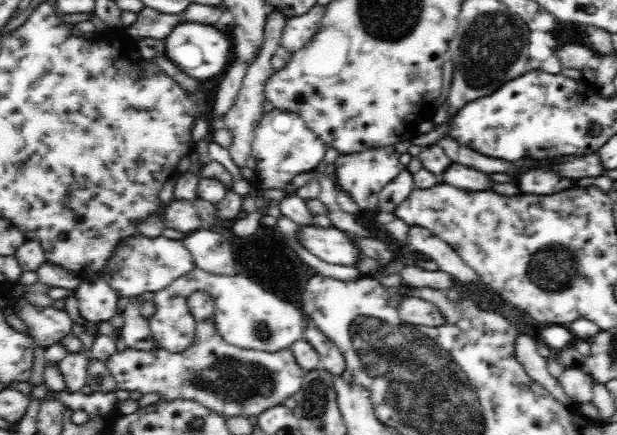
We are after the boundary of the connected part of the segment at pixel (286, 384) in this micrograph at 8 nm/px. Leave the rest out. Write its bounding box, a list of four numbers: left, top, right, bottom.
[105,291,306,418]

